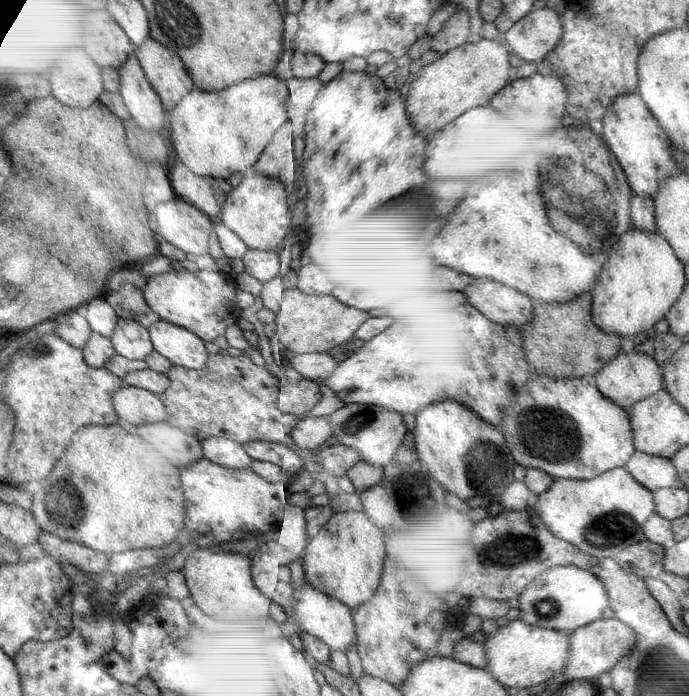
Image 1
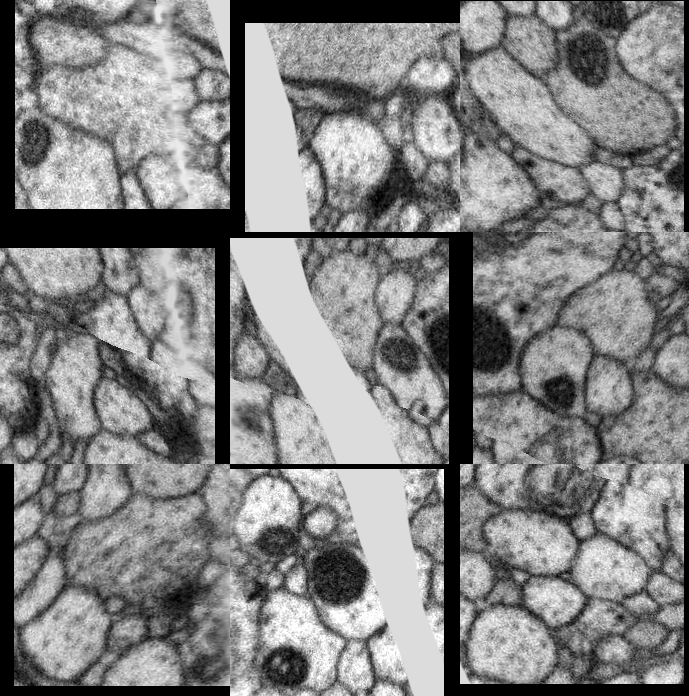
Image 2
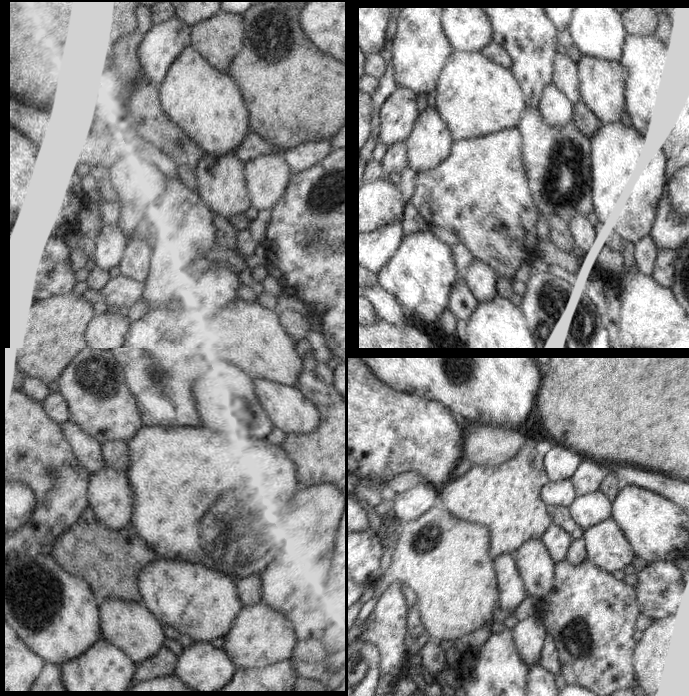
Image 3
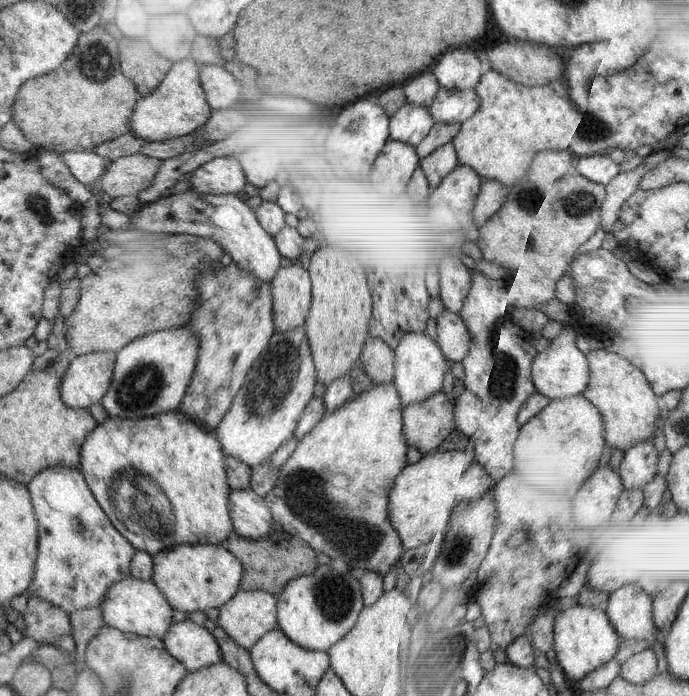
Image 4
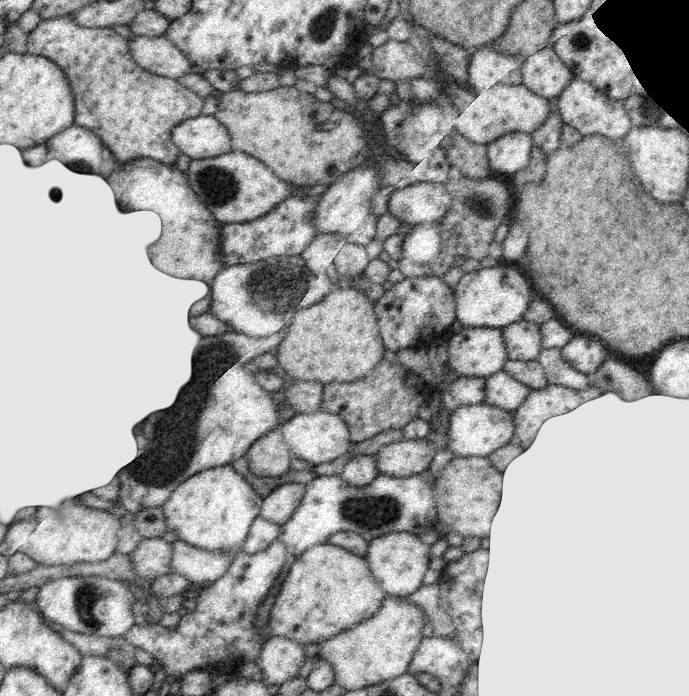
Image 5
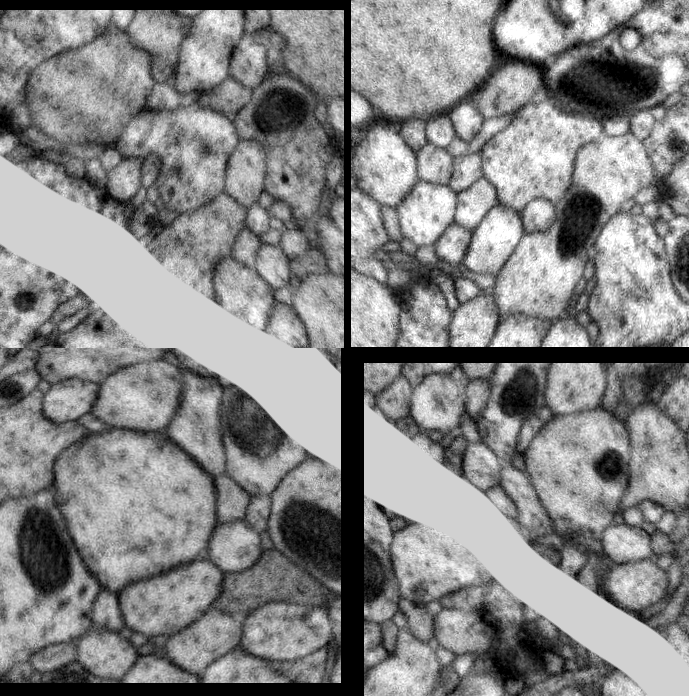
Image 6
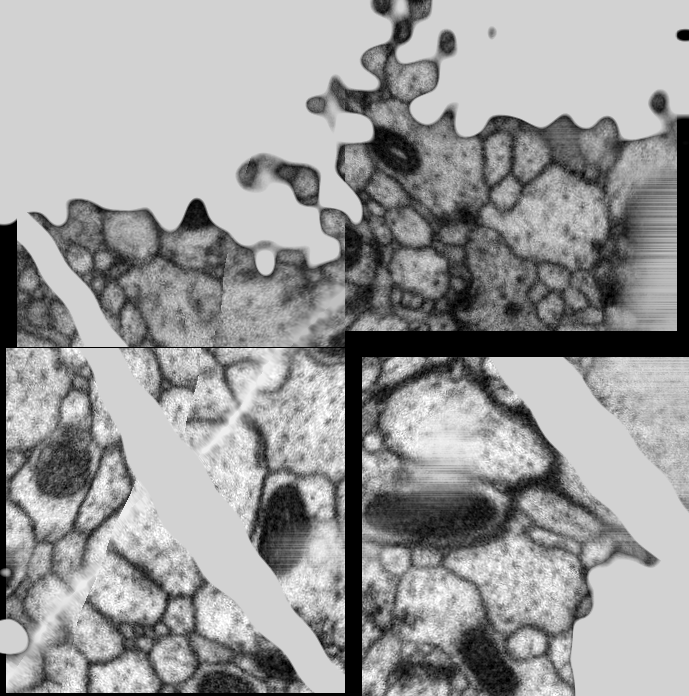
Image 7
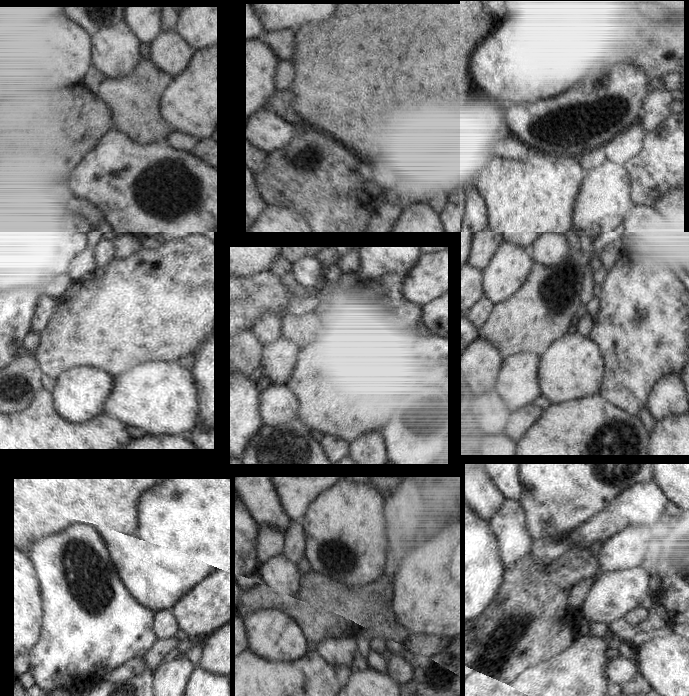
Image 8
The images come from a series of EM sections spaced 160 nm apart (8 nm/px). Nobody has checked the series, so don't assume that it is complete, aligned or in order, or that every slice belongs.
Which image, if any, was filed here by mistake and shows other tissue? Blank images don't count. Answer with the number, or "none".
none

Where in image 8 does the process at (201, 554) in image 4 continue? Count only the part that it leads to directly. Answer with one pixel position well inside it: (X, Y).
(221, 597)

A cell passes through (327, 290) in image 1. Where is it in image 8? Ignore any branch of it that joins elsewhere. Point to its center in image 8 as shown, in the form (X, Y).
(279, 408)

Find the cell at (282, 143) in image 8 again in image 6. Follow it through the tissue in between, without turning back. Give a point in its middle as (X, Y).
(248, 62)

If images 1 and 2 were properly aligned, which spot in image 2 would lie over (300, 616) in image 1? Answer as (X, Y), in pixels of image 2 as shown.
(61, 460)

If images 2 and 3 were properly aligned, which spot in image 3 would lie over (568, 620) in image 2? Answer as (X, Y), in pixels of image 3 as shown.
(220, 685)

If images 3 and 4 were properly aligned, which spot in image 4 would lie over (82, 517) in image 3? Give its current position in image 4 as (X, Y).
(278, 524)

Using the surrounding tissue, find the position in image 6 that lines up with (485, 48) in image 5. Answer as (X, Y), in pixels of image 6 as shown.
(162, 76)

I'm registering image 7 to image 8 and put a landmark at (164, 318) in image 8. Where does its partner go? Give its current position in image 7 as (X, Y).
(179, 352)

